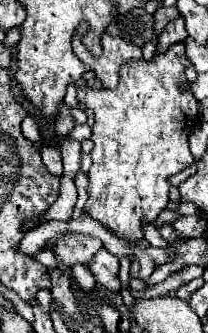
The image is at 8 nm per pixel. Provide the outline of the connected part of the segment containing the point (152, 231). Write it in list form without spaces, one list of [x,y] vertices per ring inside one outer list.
[[[145,224],[143,230],[145,230],[145,240],[147,240],[151,246],[157,246],[157,248],[165,248],[165,246],[167,246],[167,242],[163,240],[163,236],[159,234],[159,228],[155,228],[153,224]]]

